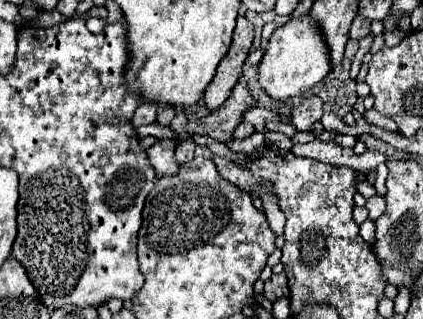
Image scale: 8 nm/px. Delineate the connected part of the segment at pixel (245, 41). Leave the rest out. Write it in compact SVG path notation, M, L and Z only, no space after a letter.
M238 17L234 37L232 37L232 45L230 45L226 57L220 61L212 83L204 91L204 101L206 101L206 107L210 111L218 109L230 97L234 85L238 83L238 79L242 75L242 65L248 57L252 39L254 39L252 23L246 17Z

